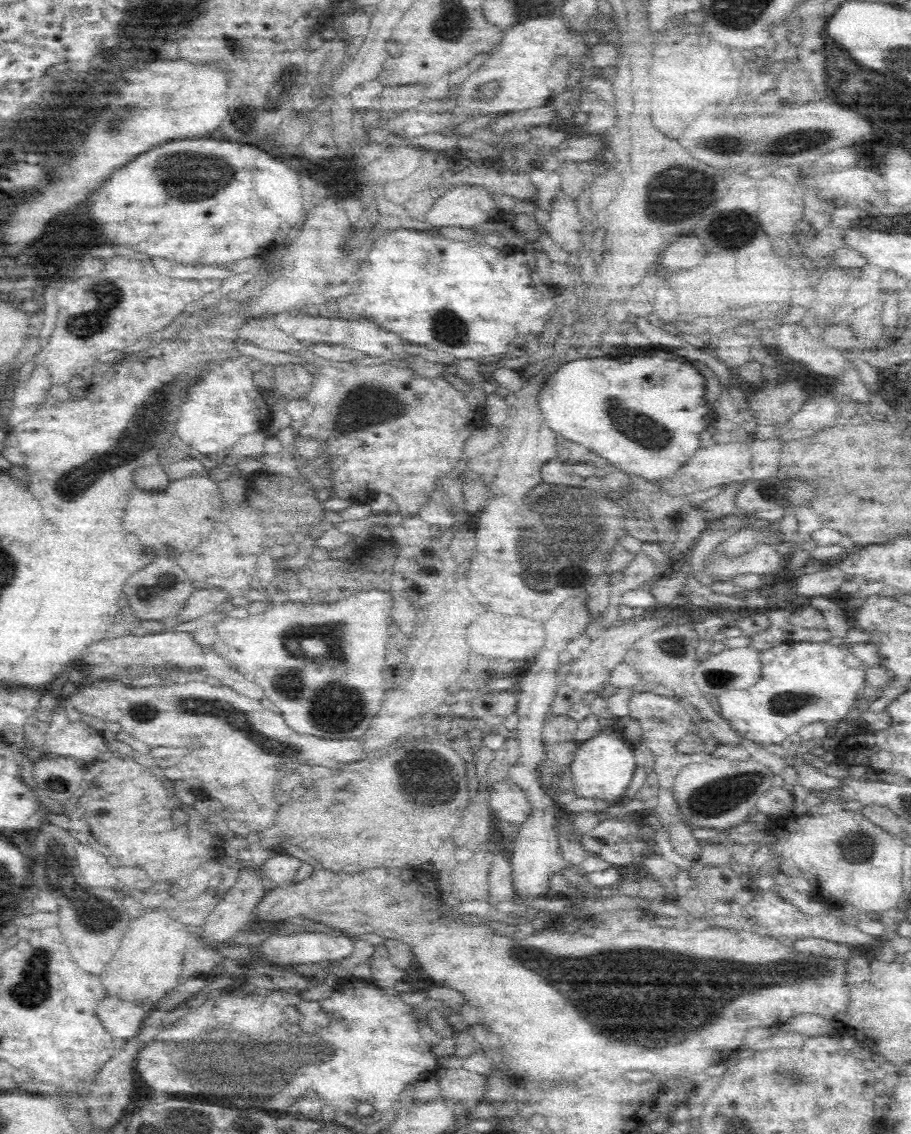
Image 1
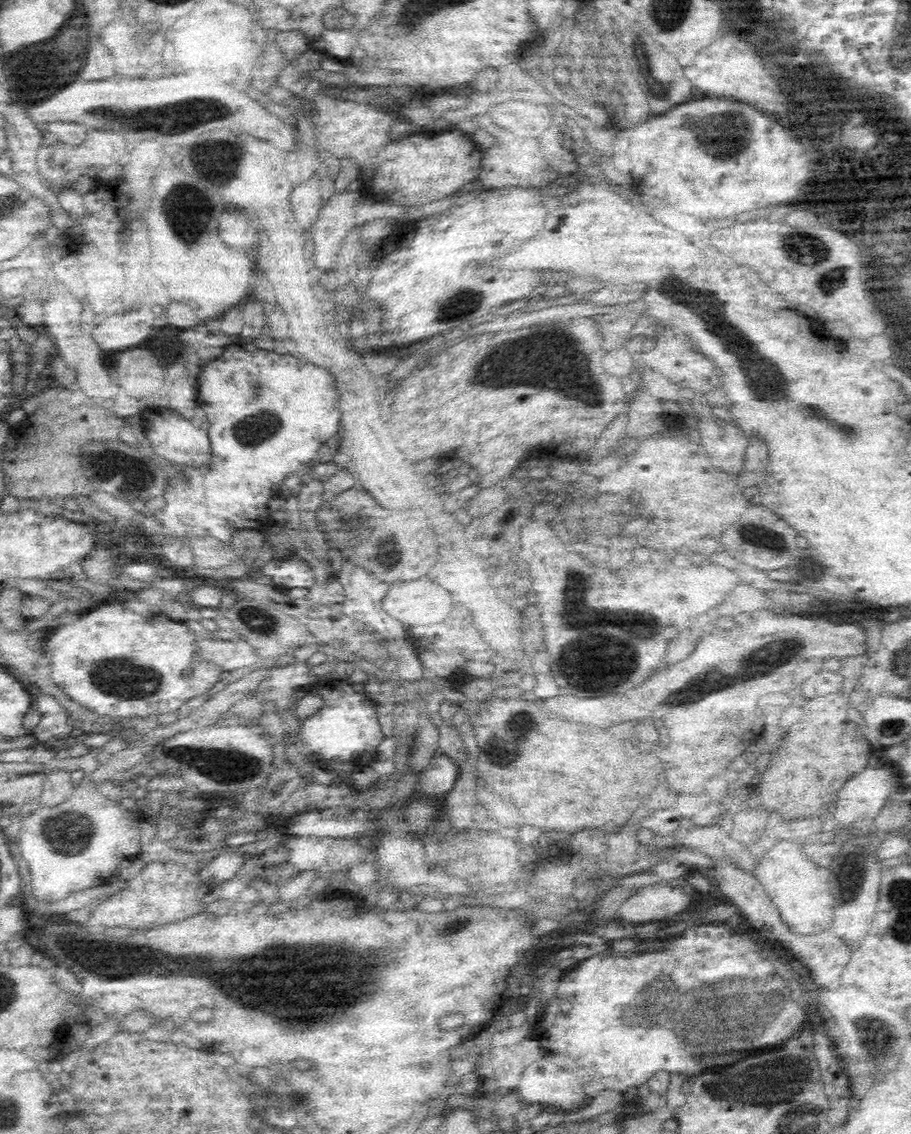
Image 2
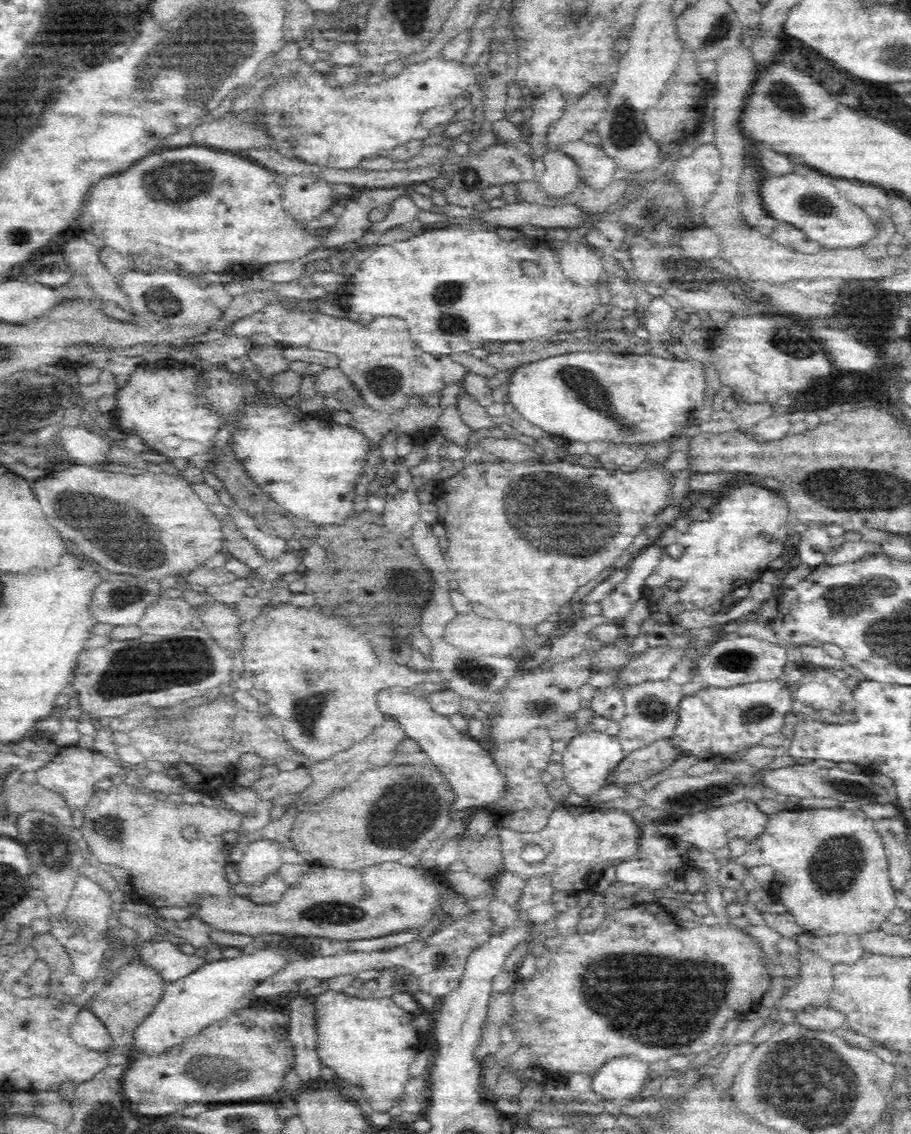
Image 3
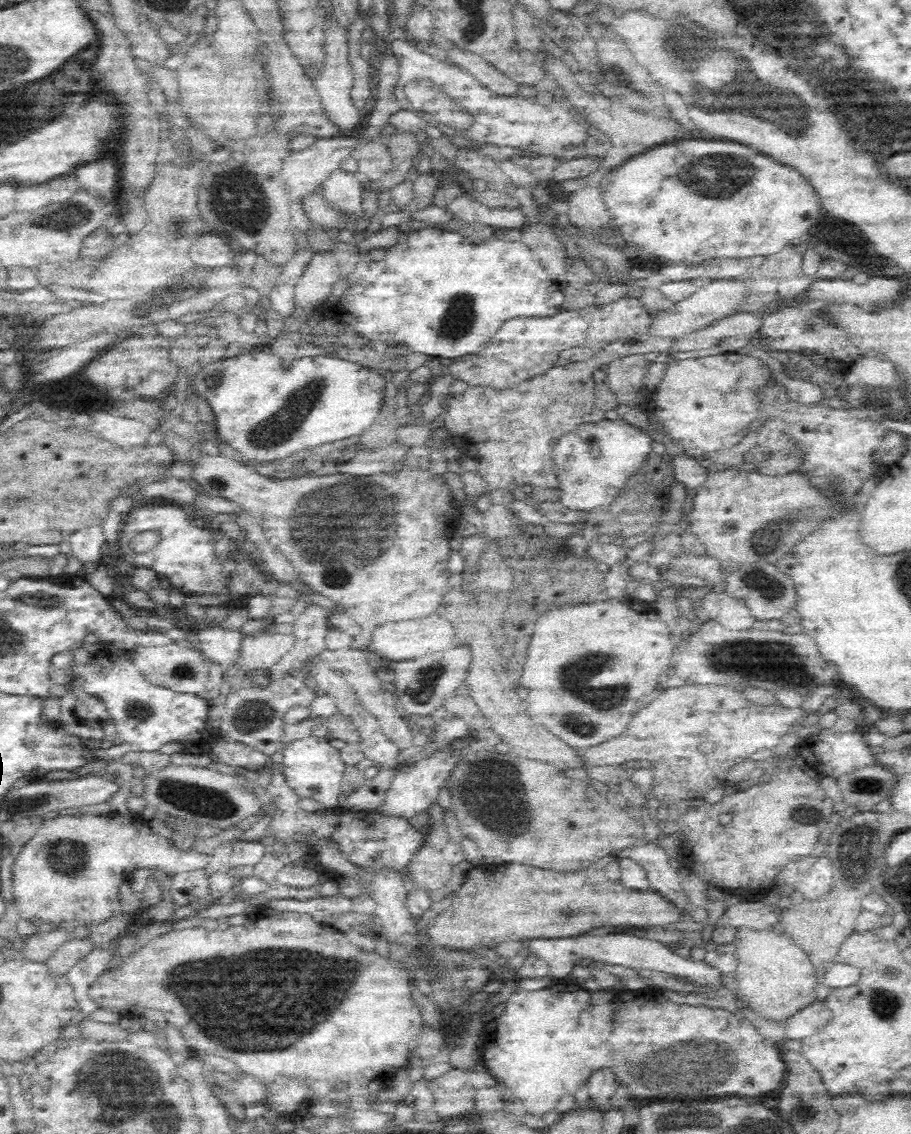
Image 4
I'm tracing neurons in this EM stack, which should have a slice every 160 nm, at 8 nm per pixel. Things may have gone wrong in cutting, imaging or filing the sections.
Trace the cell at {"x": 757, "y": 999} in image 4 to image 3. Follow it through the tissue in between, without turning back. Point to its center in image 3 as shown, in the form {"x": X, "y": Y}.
{"x": 128, "y": 999}

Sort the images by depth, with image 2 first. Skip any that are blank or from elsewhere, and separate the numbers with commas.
2, 1, 4, 3

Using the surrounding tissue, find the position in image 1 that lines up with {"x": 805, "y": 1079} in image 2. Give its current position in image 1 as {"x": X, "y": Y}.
{"x": 150, "y": 1129}

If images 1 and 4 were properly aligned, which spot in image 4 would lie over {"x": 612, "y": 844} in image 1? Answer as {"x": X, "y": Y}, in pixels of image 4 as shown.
{"x": 298, "y": 844}

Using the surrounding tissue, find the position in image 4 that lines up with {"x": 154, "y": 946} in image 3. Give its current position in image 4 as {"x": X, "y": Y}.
{"x": 759, "y": 939}

